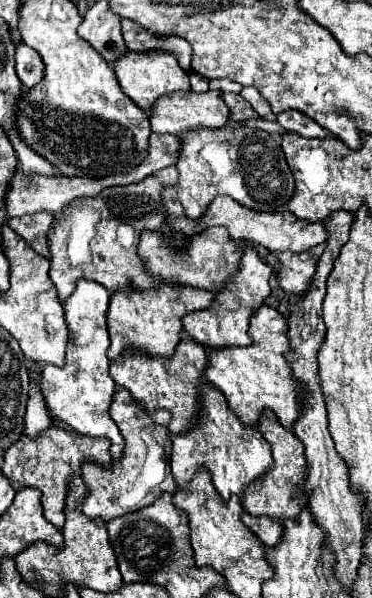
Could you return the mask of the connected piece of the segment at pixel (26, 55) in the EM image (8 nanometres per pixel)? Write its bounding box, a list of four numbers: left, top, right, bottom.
[17,41,45,87]

